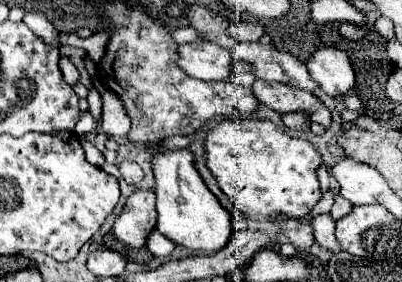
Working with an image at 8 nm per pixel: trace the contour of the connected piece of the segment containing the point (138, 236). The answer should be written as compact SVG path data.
M136 191L128 197L122 213L112 225L112 233L118 241L130 247L142 247L146 237L156 227L156 207L152 191Z

